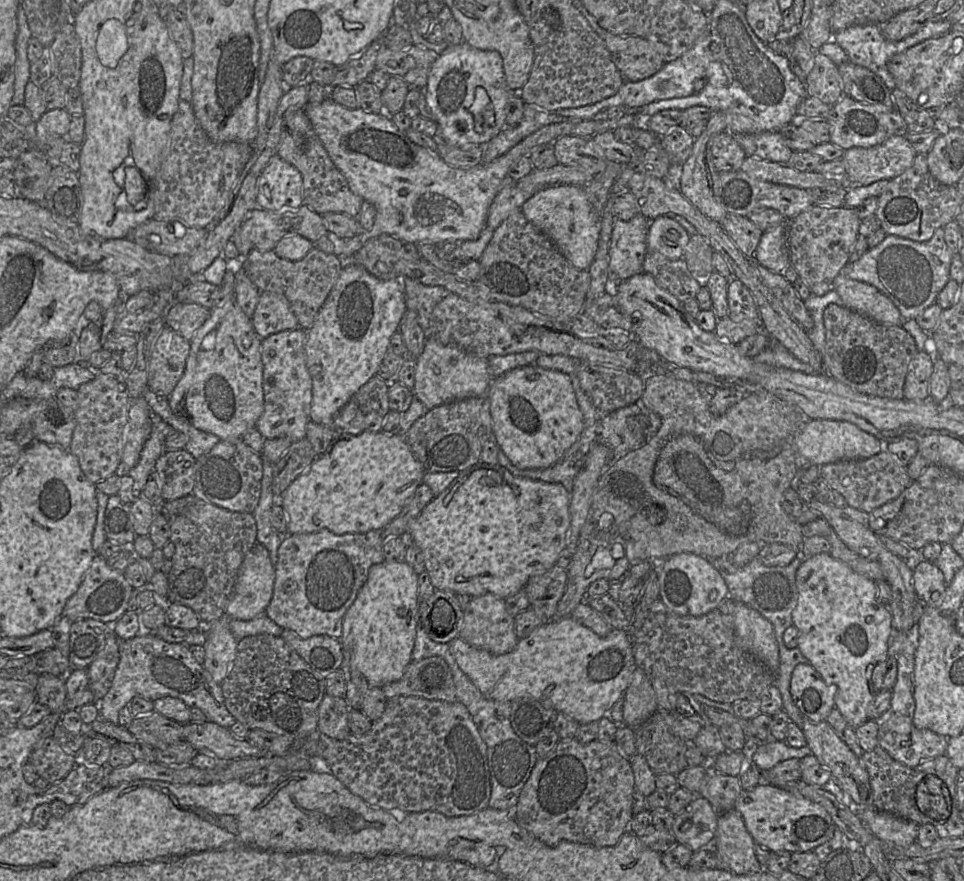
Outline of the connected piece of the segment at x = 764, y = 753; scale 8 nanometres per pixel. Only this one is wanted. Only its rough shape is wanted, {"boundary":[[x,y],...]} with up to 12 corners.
{"boundary":[[764,741],[752,760],[760,771],[782,761],[812,754],[809,746]]}

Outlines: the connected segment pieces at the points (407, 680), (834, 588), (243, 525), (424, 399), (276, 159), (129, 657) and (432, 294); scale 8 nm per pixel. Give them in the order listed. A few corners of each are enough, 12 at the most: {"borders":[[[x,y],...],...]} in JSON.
{"borders":[[[439,656],[411,661],[380,688],[389,698],[456,702],[451,670]],[[830,553],[796,571],[802,655],[854,729],[882,691],[892,613]],[[192,493],[170,517],[166,602],[225,615],[253,514]],[[426,338],[414,397],[431,410],[487,393],[488,358]],[[273,156],[258,179],[257,204],[302,206],[303,178]],[[150,633],[120,640],[99,718],[119,724],[134,698],[166,696],[224,728],[236,720],[190,646]],[[409,277],[404,284],[407,310],[416,312],[427,336],[434,307],[451,292]]]}

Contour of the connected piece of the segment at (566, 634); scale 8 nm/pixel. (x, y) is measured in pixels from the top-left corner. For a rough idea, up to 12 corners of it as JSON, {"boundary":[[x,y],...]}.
{"boundary":[[571,616],[511,652],[448,645],[486,698],[598,722],[637,667],[631,639]]}

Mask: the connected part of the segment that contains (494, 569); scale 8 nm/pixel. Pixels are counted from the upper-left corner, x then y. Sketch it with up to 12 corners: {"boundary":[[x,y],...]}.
{"boundary":[[479,462],[410,523],[436,590],[555,566],[571,493]]}

